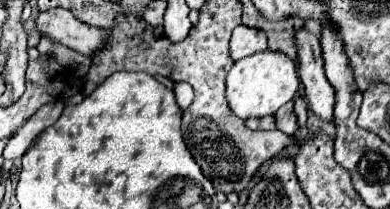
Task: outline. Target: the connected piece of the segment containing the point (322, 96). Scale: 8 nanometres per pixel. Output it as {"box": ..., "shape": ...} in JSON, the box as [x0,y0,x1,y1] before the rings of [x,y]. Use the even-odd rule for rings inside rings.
{"box":[297,30,335,124],"shape":[[[299,30],[297,36],[297,50],[299,50],[299,76],[305,84],[305,96],[309,108],[325,122],[335,124],[335,90],[325,76],[321,44],[315,34],[309,30]]]}

